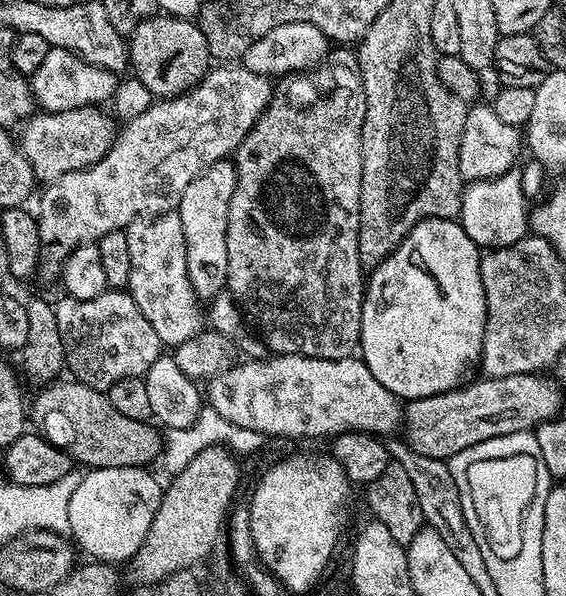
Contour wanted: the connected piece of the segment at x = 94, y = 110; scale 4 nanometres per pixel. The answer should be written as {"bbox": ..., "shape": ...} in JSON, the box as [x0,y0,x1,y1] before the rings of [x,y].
{"bbox":[17,106,117,184],"shape":[[[86,106],[85,108],[73,108],[69,112],[57,112],[56,114],[39,112],[22,123],[21,129],[18,131],[20,134],[17,134],[18,147],[29,160],[36,179],[40,183],[50,184],[69,172],[89,168],[93,164],[97,164],[97,160],[101,160],[110,152],[117,137],[117,125],[115,126],[116,119],[110,113],[107,115],[105,111],[106,109],[98,106]]]}

